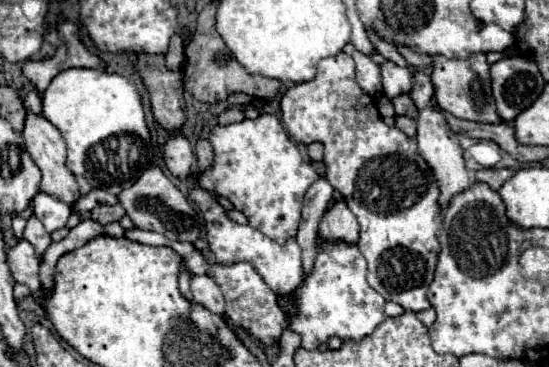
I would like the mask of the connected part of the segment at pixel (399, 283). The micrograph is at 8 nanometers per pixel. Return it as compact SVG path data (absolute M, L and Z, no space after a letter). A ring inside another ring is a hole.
M338 53L334 57L326 57L320 61L320 67L318 67L318 75L312 79L312 81L306 81L306 83L296 83L292 87L288 87L282 95L282 101L280 101L280 111L282 111L282 123L288 131L288 135L296 141L296 143L302 143L302 145L310 145L310 143L322 143L324 145L324 165L326 165L326 177L330 181L330 185L334 189L338 189L346 201L346 205L350 207L350 211L356 215L358 223L360 223L360 241L358 241L358 249L362 251L364 259L368 261L368 275L366 275L366 281L368 285L372 285L372 289L376 289L386 301L394 301L398 305L404 307L404 311L412 311L412 313L418 313L418 311L424 311L424 309L430 309L430 303L428 303L428 287L432 283L432 277L434 277L434 269L436 269L436 263L438 263L438 255L440 255L440 243L438 243L438 229L440 229L440 209L438 209L438 185L436 185L436 179L432 175L432 169L428 167L428 163L418 155L416 151L416 141L406 137L400 129L396 127L388 127L382 119L382 115L378 113L378 107L374 103L374 99L364 93L356 81L356 63L350 55L346 53Z

